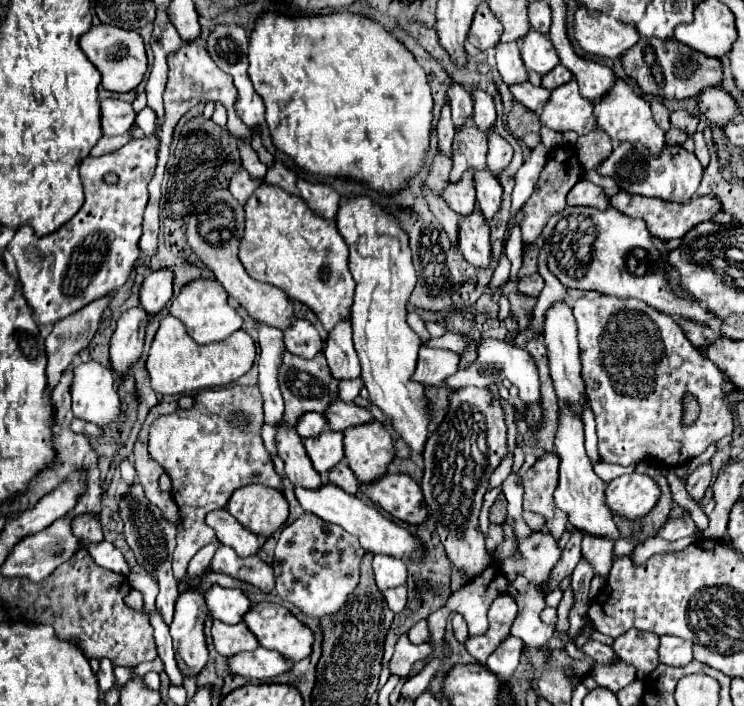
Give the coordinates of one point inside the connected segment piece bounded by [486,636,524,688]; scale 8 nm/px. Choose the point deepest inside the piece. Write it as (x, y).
(503, 662)

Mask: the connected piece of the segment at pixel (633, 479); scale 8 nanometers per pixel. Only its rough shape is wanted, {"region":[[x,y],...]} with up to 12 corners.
{"region":[[640,472],[608,482],[606,506],[630,520],[648,514],[658,484]]}

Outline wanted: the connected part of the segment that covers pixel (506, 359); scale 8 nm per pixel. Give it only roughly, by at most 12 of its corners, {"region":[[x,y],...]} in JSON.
{"region":[[478,338],[478,358],[452,374],[448,388],[486,386],[502,374],[528,408],[526,424],[542,420],[540,382],[528,350]]}

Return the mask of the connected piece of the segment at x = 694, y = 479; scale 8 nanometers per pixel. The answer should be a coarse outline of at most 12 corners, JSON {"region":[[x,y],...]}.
{"region":[[710,462],[698,466],[686,480],[686,490],[702,500],[710,476]]}

